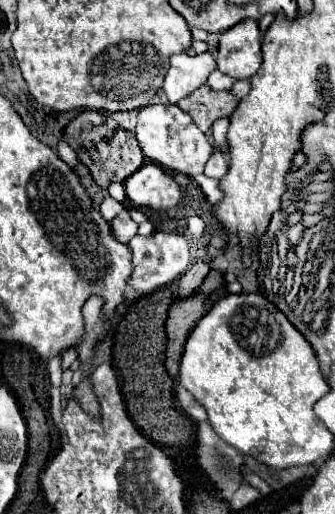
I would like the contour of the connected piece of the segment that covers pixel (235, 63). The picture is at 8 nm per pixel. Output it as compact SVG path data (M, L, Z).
M246 18L234 24L234 28L224 30L216 52L218 70L236 80L252 78L262 64L260 42L262 32L256 20Z

